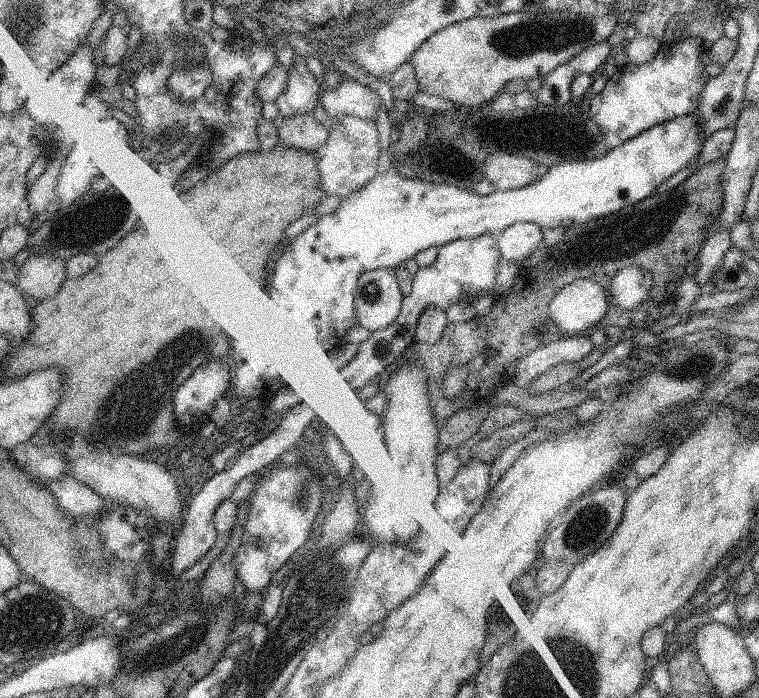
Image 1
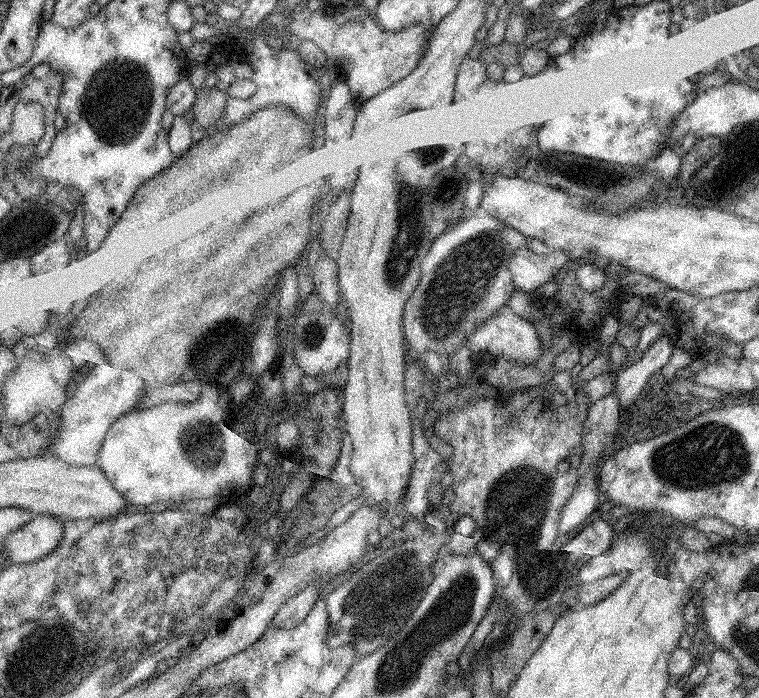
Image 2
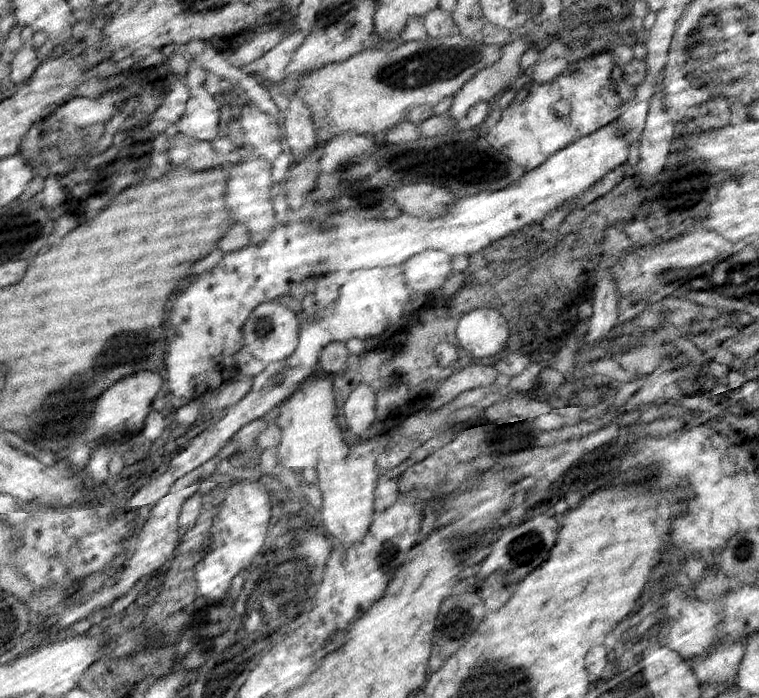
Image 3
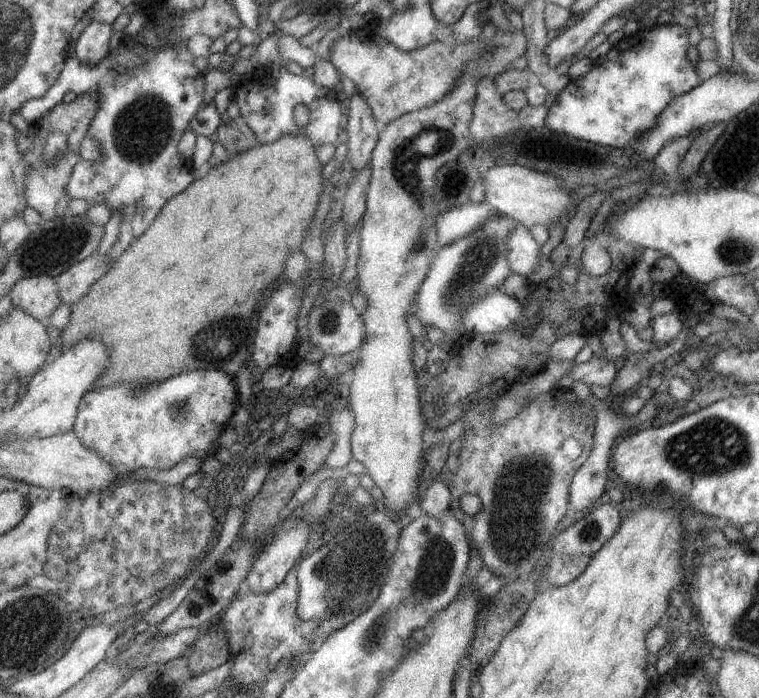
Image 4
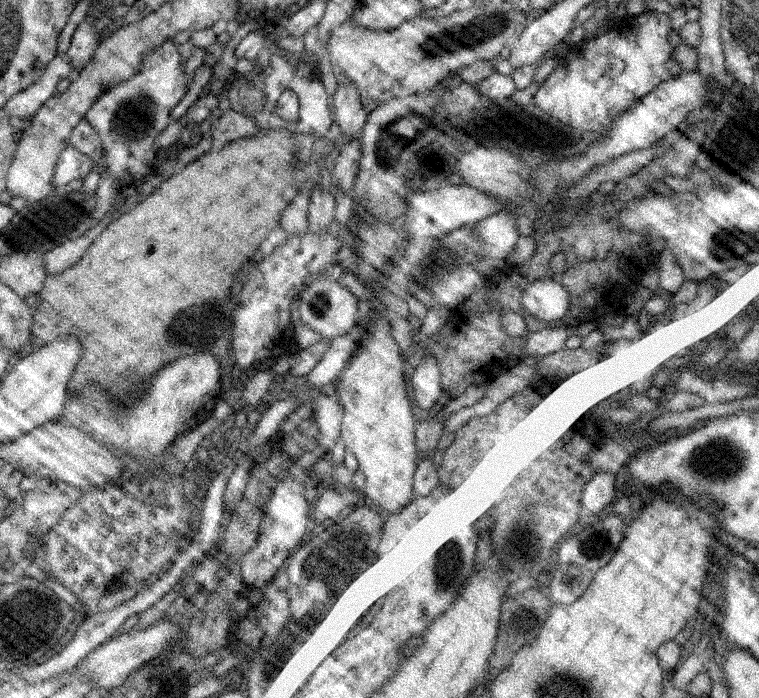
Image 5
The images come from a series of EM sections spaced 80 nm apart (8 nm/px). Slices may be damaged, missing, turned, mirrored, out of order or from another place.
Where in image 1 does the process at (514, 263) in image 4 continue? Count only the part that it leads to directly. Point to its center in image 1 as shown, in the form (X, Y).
(515, 243)

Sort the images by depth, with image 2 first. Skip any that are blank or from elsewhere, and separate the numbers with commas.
2, 4, 5, 3, 1

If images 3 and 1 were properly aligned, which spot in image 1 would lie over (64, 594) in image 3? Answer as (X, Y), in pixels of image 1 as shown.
(109, 589)

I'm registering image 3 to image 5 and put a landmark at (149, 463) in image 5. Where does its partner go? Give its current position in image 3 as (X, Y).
(78, 476)

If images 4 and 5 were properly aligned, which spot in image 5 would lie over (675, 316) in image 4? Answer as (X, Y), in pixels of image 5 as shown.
(668, 307)

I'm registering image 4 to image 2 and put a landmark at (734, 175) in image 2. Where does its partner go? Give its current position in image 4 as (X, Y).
(741, 154)

